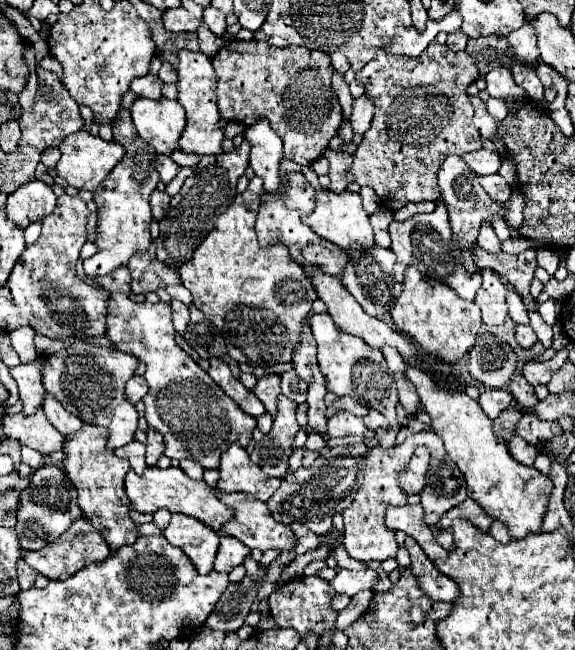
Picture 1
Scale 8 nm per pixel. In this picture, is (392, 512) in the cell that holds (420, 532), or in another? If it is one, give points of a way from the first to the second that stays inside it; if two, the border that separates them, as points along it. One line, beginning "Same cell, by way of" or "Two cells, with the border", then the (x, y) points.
Same cell, by way of (407, 519)

